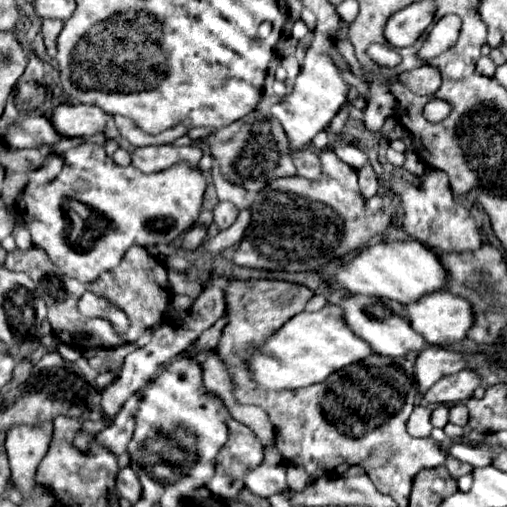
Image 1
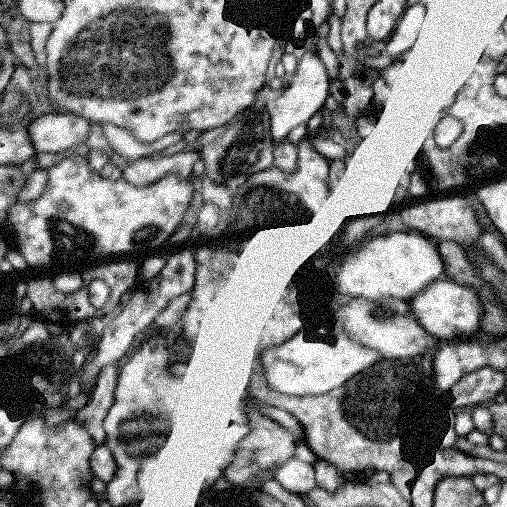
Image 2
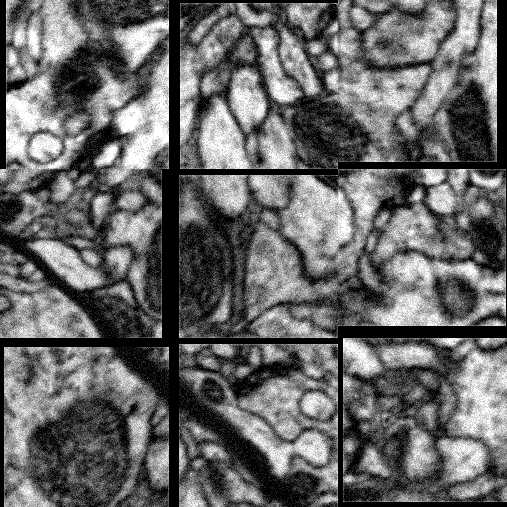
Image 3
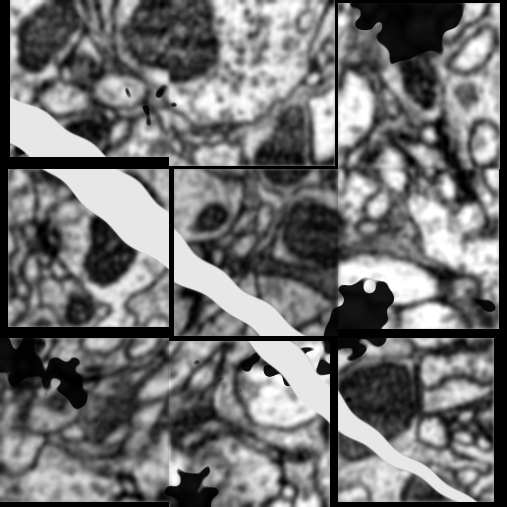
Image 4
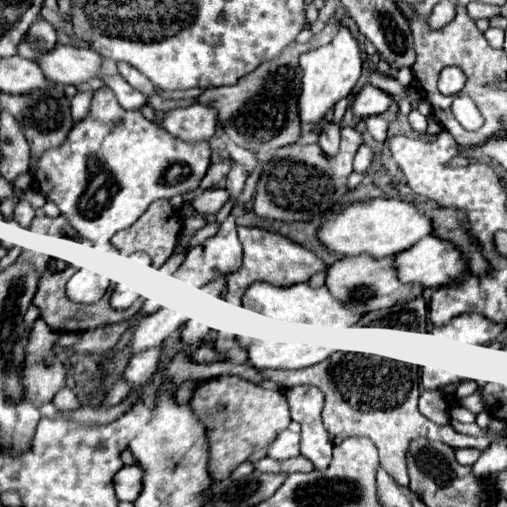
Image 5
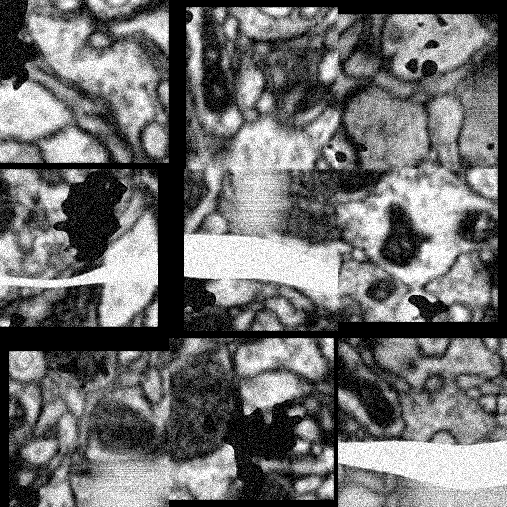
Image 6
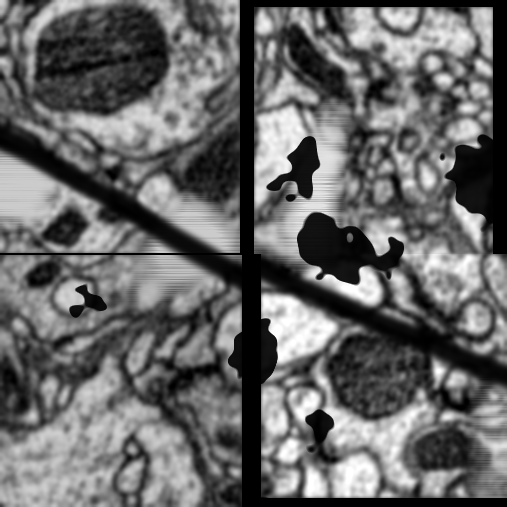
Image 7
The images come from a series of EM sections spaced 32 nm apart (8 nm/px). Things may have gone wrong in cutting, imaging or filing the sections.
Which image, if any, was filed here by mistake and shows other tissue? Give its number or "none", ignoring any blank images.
none

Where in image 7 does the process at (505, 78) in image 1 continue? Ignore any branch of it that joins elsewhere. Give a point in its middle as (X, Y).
(479, 89)

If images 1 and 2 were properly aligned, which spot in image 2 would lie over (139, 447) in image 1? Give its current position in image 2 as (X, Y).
(113, 425)

